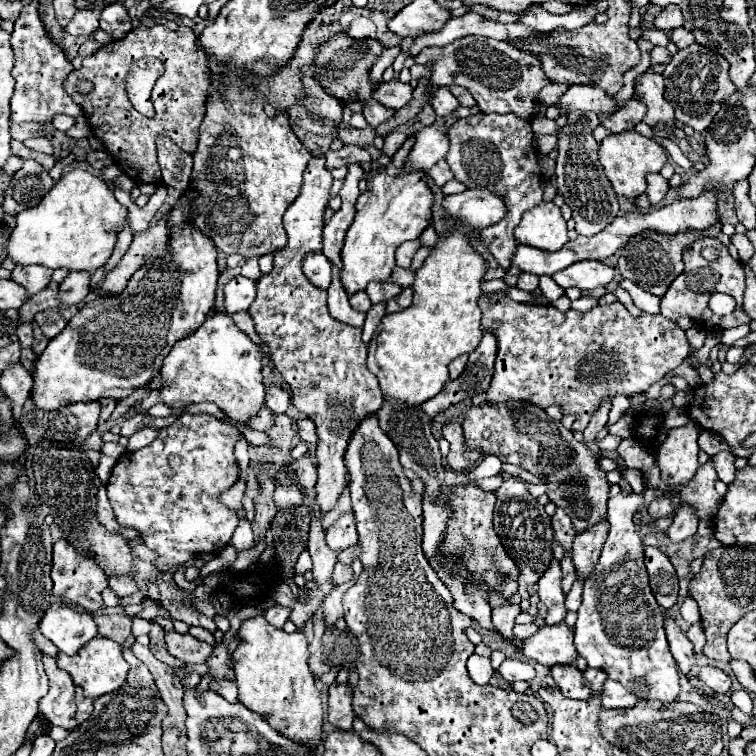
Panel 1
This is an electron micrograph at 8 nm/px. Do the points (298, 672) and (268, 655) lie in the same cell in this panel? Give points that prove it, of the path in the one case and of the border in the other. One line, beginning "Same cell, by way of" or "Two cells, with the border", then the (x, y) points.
Same cell, by way of (282, 663)

